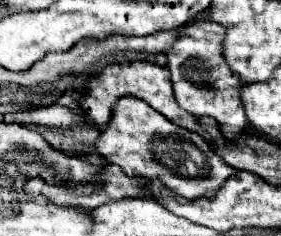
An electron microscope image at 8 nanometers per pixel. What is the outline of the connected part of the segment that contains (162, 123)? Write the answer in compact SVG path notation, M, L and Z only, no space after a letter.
M123 96L113 104L113 116L101 130L95 150L107 164L119 166L127 176L159 178L173 194L183 198L213 196L217 188L235 174L199 134L169 122L135 96Z

